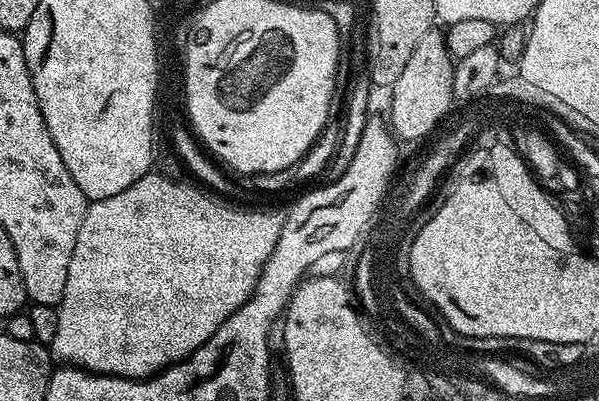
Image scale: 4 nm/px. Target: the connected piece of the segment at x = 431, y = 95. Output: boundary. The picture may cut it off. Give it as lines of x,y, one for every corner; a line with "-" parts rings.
432,29
420,37
408,65
400,77
396,77
393,87
389,88
388,101
394,107
394,123
402,135
420,135
431,124
439,126
442,118
450,111
450,103
455,102
453,81
455,59
446,48
446,37
441,30

